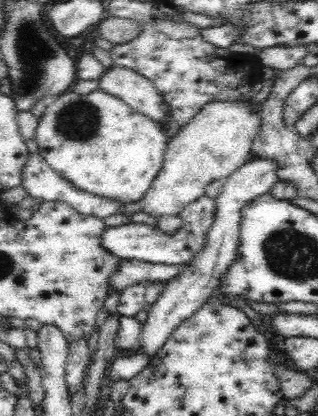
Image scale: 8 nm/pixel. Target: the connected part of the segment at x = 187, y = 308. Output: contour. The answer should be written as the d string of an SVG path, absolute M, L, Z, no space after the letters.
M256 158L245 162L225 178L223 191L214 199L216 201L214 220L210 230L205 234L203 247L184 264L181 273L165 283L163 293L148 311L140 336L139 347L143 348L141 355L153 359L157 355L157 351L167 343L167 339L174 329L185 319L189 319L203 303L207 303L213 291L218 289L222 275L237 259L241 209L260 195L269 194L271 187L279 180L277 170L276 161Z

